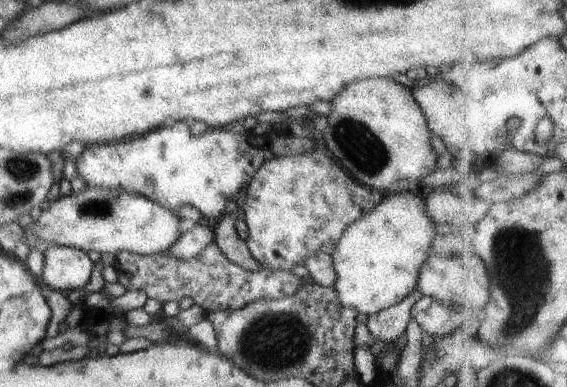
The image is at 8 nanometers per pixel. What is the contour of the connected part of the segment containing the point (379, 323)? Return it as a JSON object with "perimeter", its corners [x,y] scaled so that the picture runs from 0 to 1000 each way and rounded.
{"perimeter":[[[735,749],[734,757],[718,765],[711,780],[651,814],[646,840],[660,881],[674,881],[675,889],[695,886],[714,871],[716,842],[727,822],[725,798],[743,770],[746,755]]]}

